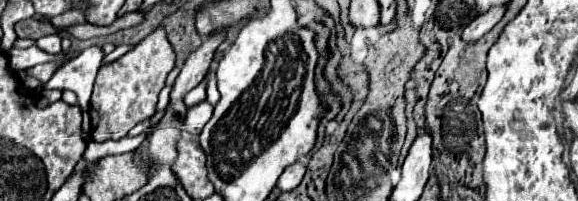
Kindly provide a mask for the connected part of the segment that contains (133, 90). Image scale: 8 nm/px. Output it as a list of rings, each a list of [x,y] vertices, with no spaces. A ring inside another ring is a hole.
[[[158,27],[118,61],[102,65],[90,99],[92,139],[106,141],[126,137],[136,123],[152,117],[156,113],[158,93],[166,85],[166,77],[172,71],[174,63],[176,55],[172,51],[172,45],[168,43],[164,29]]]

